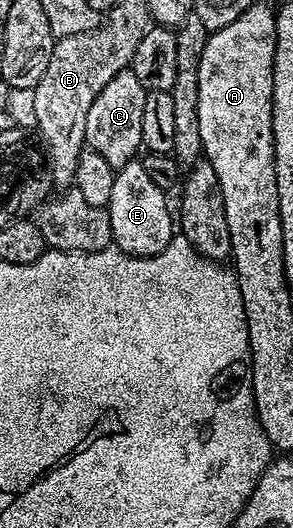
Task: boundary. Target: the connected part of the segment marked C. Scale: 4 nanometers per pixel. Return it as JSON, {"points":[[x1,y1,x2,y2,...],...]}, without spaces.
{"points":[[132,68,116,74,95,96,95,104,91,104,91,112,87,112,87,132,85,145,88,149,99,152,107,164,114,168,126,166,128,162,138,157,137,150,142,149,141,137,143,136,143,104,145,103,146,90,139,84]]}

